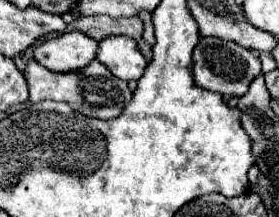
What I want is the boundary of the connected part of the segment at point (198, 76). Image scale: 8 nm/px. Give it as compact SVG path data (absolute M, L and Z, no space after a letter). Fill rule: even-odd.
M201 38L193 52L193 80L197 86L219 92L223 96L243 96L249 88L249 84L255 80L255 76L261 74L261 62L243 46L231 42L231 40L217 40L217 38Z

